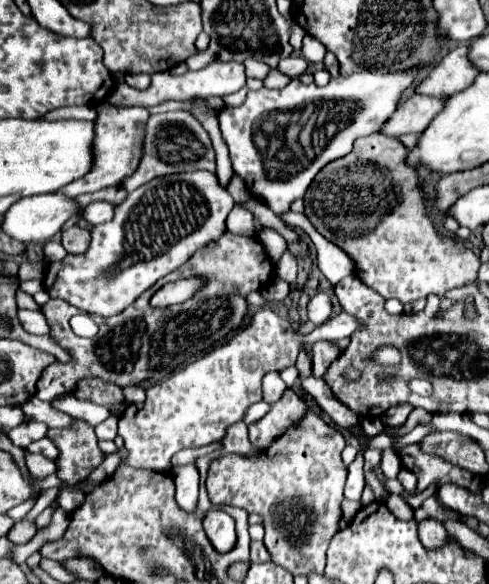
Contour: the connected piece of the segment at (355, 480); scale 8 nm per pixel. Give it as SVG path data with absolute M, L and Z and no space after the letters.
M363 436L362 439L364 441L361 444L362 450L357 453L355 460L348 467L348 476L344 487L344 497L355 501L360 500L365 486L363 454L368 448L370 438Z

